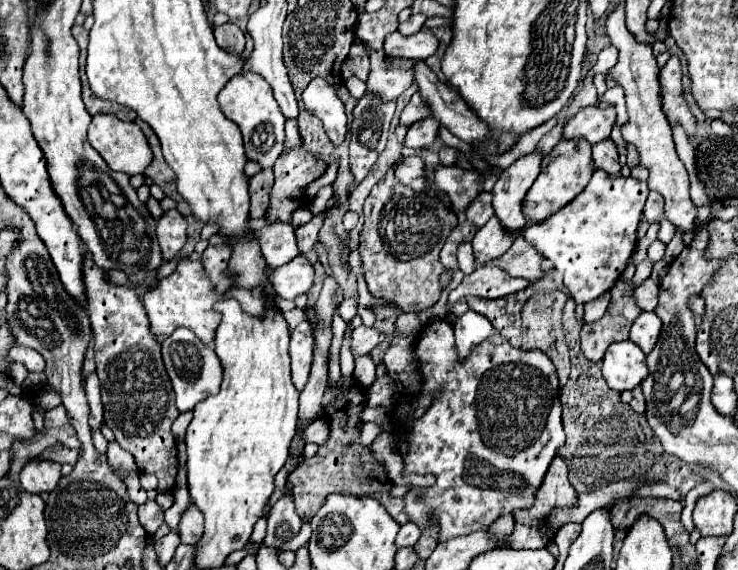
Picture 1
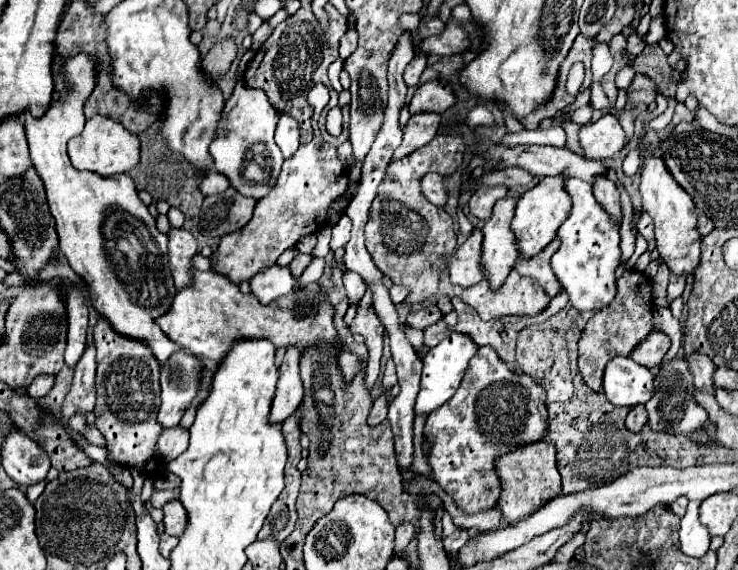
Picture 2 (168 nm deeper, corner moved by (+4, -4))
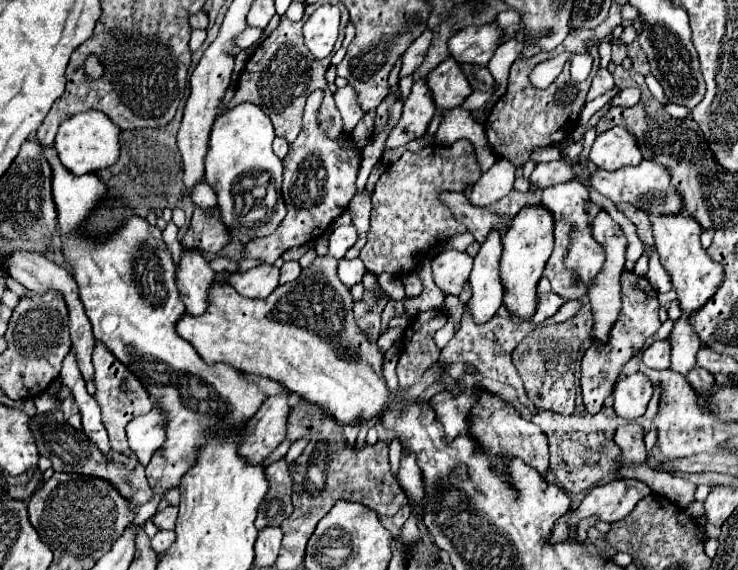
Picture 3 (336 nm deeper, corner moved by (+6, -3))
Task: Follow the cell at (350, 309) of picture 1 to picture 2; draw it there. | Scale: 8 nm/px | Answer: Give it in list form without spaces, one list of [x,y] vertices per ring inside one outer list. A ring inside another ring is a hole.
[[[347,271],[343,275],[343,285],[345,285],[347,297],[349,297],[349,305],[357,303],[363,297],[365,289],[367,289],[367,285],[363,285],[363,279],[357,273],[353,273],[353,271]]]

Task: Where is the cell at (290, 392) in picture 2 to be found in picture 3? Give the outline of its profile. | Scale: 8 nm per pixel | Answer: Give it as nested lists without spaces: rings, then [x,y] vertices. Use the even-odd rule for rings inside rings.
[[[285,390],[285,394],[267,398],[253,420],[249,420],[237,450],[249,464],[263,462],[285,440],[289,418],[287,394],[289,392]]]

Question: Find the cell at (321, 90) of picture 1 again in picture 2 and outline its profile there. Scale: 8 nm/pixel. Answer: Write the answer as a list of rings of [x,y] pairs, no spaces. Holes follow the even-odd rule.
[[[315,85],[307,95],[309,105],[315,107],[313,115],[313,141],[309,145],[301,145],[297,153],[291,159],[283,161],[281,173],[277,177],[277,183],[271,187],[271,191],[257,201],[253,219],[239,231],[229,233],[221,237],[221,243],[215,253],[211,253],[209,261],[211,267],[219,273],[229,277],[231,283],[251,281],[255,273],[275,265],[277,257],[293,247],[301,237],[317,233],[327,223],[325,213],[327,207],[345,193],[347,189],[347,171],[343,171],[341,161],[337,159],[335,147],[327,145],[319,133],[319,113],[329,103],[329,91],[325,85]],[[271,245],[271,249],[267,249]]]

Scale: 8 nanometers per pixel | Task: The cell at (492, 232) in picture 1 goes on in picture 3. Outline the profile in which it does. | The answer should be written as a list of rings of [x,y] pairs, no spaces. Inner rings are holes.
[[[443,250],[431,262],[433,280],[445,294],[459,294],[469,280],[473,258],[467,252]]]

